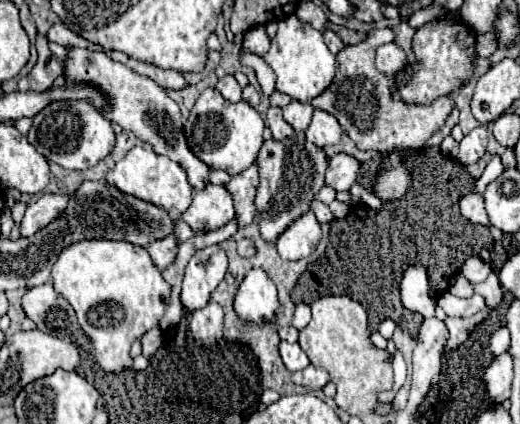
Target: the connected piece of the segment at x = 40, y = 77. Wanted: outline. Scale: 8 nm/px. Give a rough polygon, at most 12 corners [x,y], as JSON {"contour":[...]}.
{"contour":[[37,34],[37,64],[19,80],[19,90],[47,90],[63,74]]}

